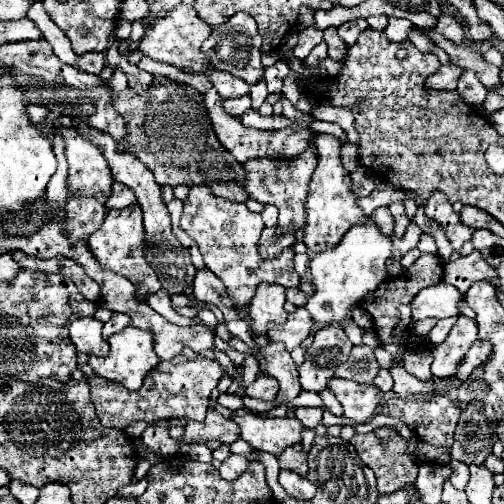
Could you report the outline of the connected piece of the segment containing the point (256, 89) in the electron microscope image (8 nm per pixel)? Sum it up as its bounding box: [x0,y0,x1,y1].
[250,80,268,110]

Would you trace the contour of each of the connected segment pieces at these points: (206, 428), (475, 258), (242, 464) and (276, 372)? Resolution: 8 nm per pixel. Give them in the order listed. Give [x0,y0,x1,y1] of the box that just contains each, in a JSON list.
[[184,408,240,446],[444,250,496,292],[220,454,248,480],[228,336,300,402]]

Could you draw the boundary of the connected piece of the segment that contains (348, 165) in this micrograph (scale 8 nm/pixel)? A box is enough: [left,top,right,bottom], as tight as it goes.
[342,144,362,172]

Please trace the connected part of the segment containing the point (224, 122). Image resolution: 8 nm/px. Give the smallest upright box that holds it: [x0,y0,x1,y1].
[204,88,310,162]

